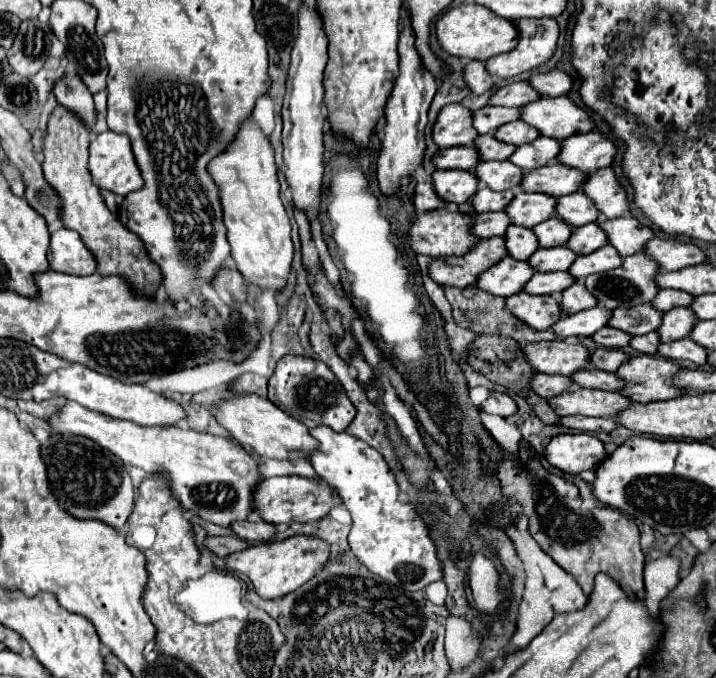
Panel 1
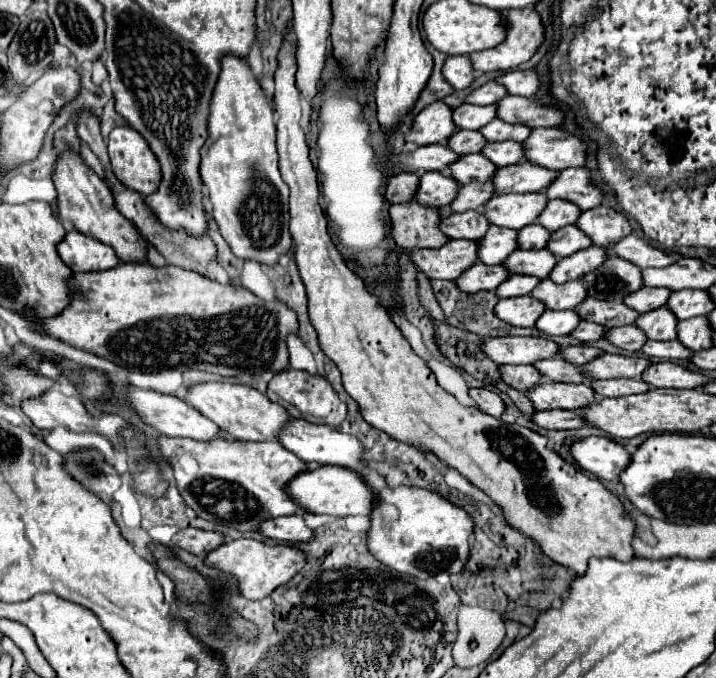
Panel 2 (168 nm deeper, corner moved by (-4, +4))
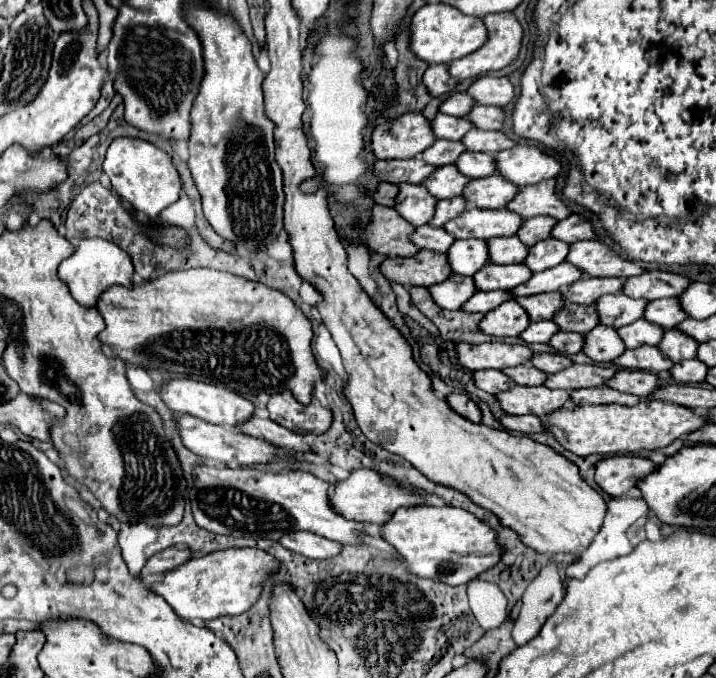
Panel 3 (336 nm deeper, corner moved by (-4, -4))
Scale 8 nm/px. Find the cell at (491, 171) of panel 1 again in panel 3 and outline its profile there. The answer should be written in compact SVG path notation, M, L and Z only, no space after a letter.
M440 166L436 168L424 182L422 186L438 200L442 198L452 198L460 196L462 188L468 184L468 178L458 172L458 168L452 166Z

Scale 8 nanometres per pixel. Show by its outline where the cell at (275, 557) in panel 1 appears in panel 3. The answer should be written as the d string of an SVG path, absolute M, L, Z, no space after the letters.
M228 548L210 554L192 556L188 562L164 574L164 580L150 584L148 588L162 596L180 620L190 622L194 618L214 620L218 616L232 616L246 612L260 596L260 584L276 570L278 564L272 556L256 548Z

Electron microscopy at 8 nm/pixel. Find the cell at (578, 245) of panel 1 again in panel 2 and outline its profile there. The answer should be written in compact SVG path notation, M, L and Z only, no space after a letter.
M576 224L564 226L556 232L552 232L552 238L548 242L548 250L554 252L558 258L566 258L578 250L590 248L592 240L588 240L588 236L584 236L584 232L580 232L580 228L576 228Z

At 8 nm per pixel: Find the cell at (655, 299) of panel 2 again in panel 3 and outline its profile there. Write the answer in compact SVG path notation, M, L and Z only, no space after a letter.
M624 294L600 296L600 300L596 302L596 312L600 316L600 324L620 328L642 318L646 304L648 304L646 300L628 298Z

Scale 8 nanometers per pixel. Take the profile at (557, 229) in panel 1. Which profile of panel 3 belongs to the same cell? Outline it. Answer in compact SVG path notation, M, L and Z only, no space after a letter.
M516 236L488 240L488 262L490 264L520 264L526 254L528 254L528 246L516 240Z

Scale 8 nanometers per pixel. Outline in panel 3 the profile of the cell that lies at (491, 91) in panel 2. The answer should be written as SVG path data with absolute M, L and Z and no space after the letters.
M456 92L440 104L438 112L450 114L450 116L466 116L472 106L474 106L474 100L466 92Z

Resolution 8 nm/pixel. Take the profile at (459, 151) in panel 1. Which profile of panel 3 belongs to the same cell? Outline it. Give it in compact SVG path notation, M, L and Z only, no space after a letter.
M408 158L408 160L376 160L374 162L374 174L382 182L390 184L420 184L430 172L434 172L436 166L424 164L420 158Z

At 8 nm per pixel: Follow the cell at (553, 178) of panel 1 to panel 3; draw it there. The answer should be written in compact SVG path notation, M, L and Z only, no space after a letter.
M492 174L486 178L470 180L466 184L462 196L466 202L474 204L476 208L500 210L508 204L508 200L512 200L512 196L516 196L516 190L518 190L518 186L500 178L498 174Z

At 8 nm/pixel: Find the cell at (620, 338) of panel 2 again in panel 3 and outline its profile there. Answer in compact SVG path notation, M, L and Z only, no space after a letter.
M598 324L596 328L592 328L592 332L584 334L582 352L592 362L602 364L602 362L612 362L616 356L620 356L624 352L624 344L614 328Z

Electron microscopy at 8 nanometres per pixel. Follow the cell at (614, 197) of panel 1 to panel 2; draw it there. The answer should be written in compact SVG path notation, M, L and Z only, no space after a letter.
M566 168L560 172L558 180L546 188L548 198L562 198L578 204L580 208L596 208L604 202L604 192L594 186L590 170L588 168Z

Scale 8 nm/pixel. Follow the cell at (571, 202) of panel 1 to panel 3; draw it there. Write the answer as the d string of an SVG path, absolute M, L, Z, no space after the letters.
M534 216L532 220L524 220L522 222L522 226L518 228L516 236L526 246L532 246L538 240L546 240L550 236L550 230L552 230L554 224L556 224L556 220L550 218L550 216Z

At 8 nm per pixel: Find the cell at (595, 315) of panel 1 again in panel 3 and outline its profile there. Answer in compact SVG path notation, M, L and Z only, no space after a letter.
M544 320L544 322L532 322L522 334L520 338L526 340L526 344L532 342L548 342L552 338L552 334L558 332L558 326L552 324L552 320Z

